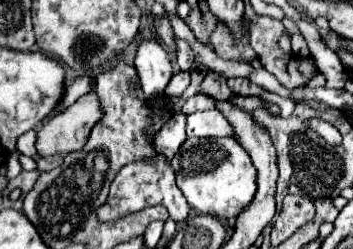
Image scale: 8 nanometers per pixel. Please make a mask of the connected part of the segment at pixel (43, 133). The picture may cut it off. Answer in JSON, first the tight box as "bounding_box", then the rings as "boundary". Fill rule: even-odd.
{"bounding_box":[36,90,104,156],"boundary":[[[94,90],[80,96],[66,110],[50,116],[46,124],[38,128],[36,150],[40,156],[48,154],[68,154],[84,146],[90,136],[90,130],[104,116],[100,98]]]}

